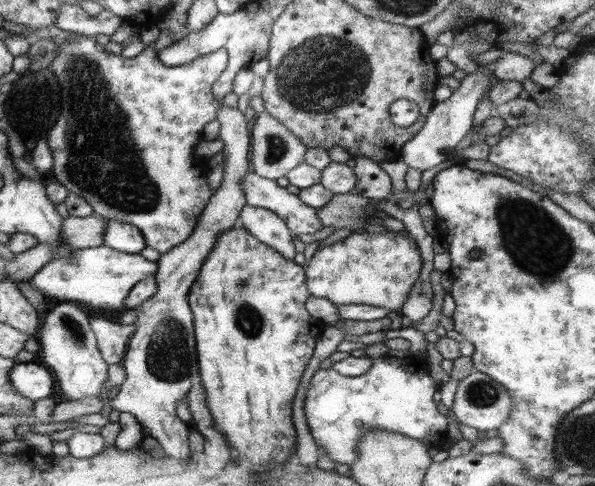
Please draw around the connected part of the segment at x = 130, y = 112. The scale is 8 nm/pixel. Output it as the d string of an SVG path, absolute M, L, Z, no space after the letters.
M151 24L148 28L140 30L139 36L146 47L139 55L133 58L107 52L103 45L103 40L91 36L75 34L75 37L70 37L69 39L60 39L56 36L50 38L57 44L58 52L48 67L55 74L55 79L58 80L58 84L62 87L64 103L62 103L62 110L60 110L52 130L48 132L48 147L50 147L52 157L54 157L54 164L49 173L58 183L66 187L70 193L84 198L93 208L96 215L107 220L117 220L118 222L126 222L135 226L144 235L146 246L157 250L160 254L166 254L166 252L170 252L174 246L178 246L178 243L184 242L192 234L198 222L198 217L202 214L206 203L213 196L212 190L208 186L208 165L206 160L203 160L195 153L195 149L204 140L204 126L216 119L220 101L214 96L211 88L214 81L226 68L228 55L224 49L220 49L180 66L166 66L166 63L163 63L158 58L153 46L160 32L156 24Z

